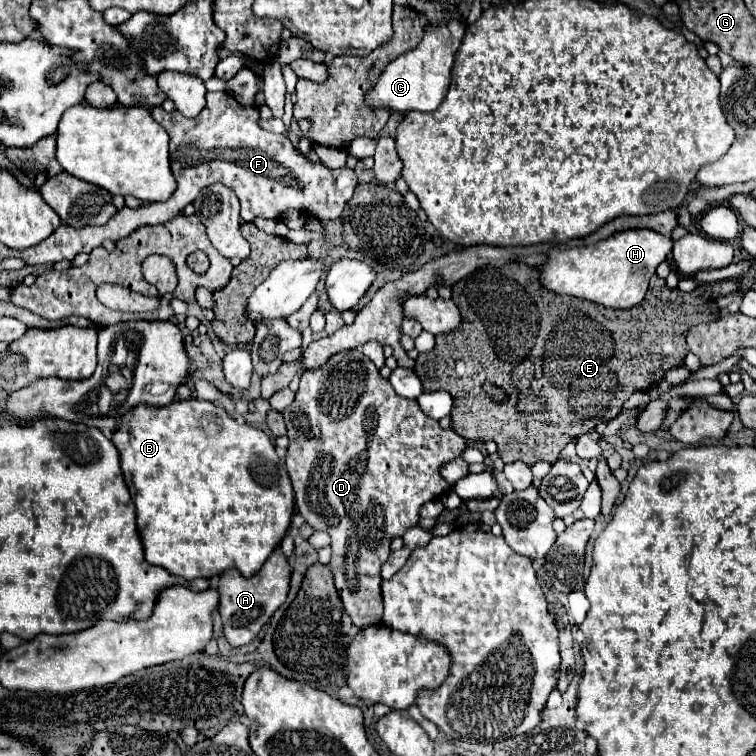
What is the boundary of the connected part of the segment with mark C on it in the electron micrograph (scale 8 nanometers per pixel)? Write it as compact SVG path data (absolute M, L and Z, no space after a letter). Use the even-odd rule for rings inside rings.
M448 26L432 28L430 32L424 34L422 42L416 48L408 50L406 54L402 54L400 58L392 60L386 66L378 82L364 96L364 102L374 110L384 108L388 112L400 112L400 114L406 114L412 110L418 110L418 112L436 110L450 88L450 72L452 72L458 46L460 46L460 40L450 38Z

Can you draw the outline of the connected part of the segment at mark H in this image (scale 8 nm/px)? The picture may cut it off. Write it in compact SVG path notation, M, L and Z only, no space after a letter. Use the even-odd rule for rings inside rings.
M626 230L590 246L550 250L548 264L540 268L542 284L556 294L584 298L606 308L632 308L644 300L648 280L656 274L658 264L664 262L670 252L672 238L656 234L654 230Z

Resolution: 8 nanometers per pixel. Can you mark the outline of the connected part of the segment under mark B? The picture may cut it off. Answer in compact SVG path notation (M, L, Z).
M194 398L172 402L160 410L136 406L136 410L120 418L112 442L122 456L124 480L136 504L136 528L142 538L144 558L150 564L162 566L184 580L212 578L230 568L250 578L286 536L296 508L286 466L262 430L238 424L222 406Z

